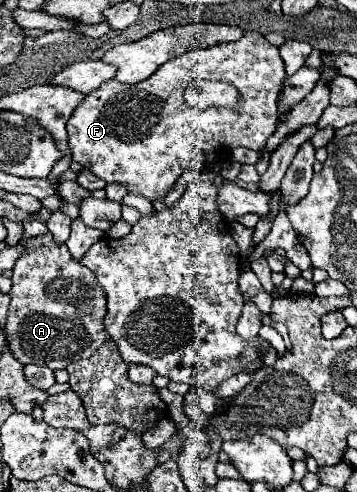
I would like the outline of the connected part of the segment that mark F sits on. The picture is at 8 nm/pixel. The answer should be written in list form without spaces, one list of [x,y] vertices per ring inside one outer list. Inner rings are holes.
[[[246,31],[234,43],[222,43],[208,49],[194,49],[184,53],[182,57],[170,59],[166,65],[162,65],[162,69],[158,69],[158,73],[138,85],[108,81],[100,89],[88,93],[88,97],[82,101],[82,105],[76,107],[66,125],[72,161],[80,163],[84,169],[92,171],[106,183],[124,183],[130,193],[140,193],[150,201],[162,201],[168,189],[178,181],[184,171],[206,171],[208,165],[226,161],[230,149],[234,147],[248,147],[260,151],[266,145],[266,139],[276,129],[276,103],[284,79],[286,71],[278,49],[270,45],[262,33]],[[200,79],[232,83],[240,93],[238,105],[234,109],[210,107],[206,111],[198,111],[186,105],[186,85],[190,85],[190,81]]]

